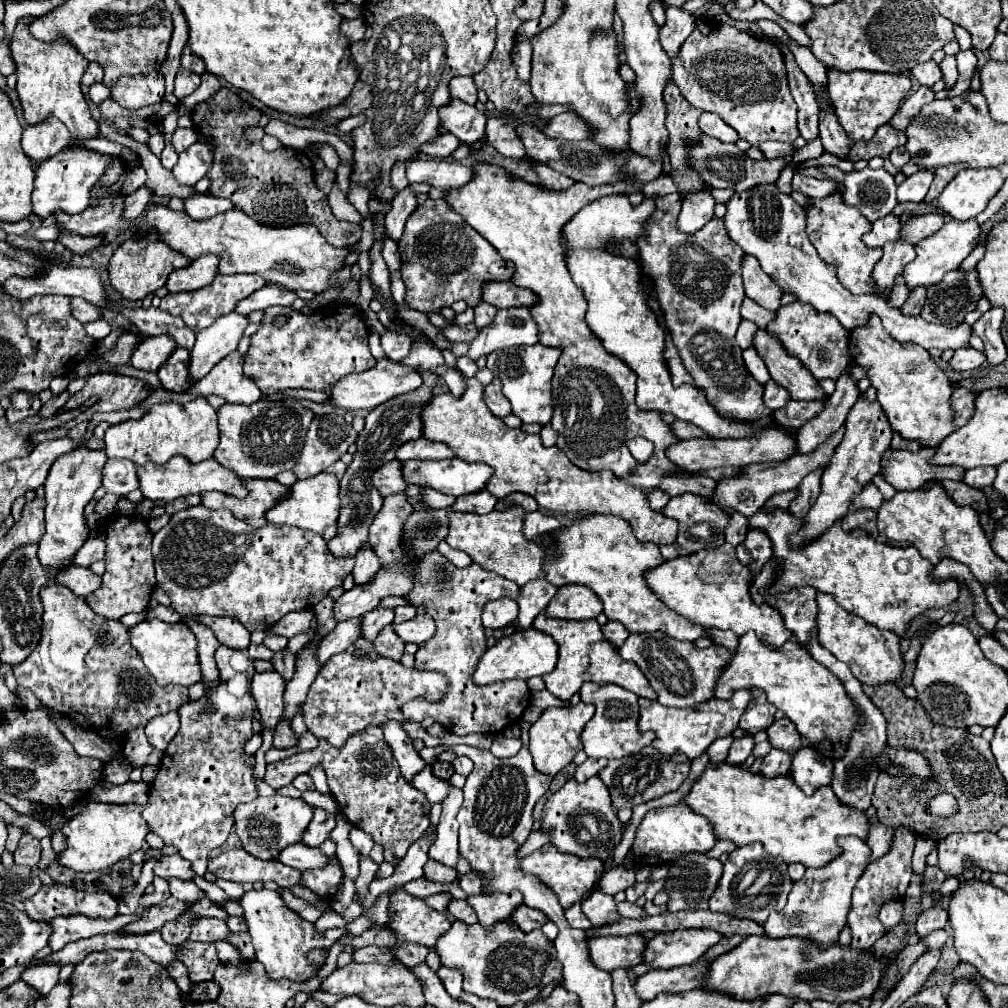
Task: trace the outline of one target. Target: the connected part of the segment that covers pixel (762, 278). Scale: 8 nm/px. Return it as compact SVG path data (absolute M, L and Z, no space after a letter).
M746 255L742 261L742 279L746 297L754 299L768 311L776 311L780 307L782 291L776 287L776 283L772 283L768 275L764 275L764 271L756 263L756 259L752 259L752 255Z

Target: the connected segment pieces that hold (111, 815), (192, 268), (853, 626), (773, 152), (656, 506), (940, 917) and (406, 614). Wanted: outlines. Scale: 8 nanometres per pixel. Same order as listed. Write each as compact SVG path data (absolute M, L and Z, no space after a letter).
M88 803L82 811L68 821L62 829L66 835L68 847L58 855L58 861L74 871L102 871L114 865L120 859L126 859L130 853L142 847L142 841L148 833L148 823L142 819L142 805L112 805L112 803Z
M204 255L196 261L192 261L188 267L184 267L180 271L172 271L172 275L168 275L166 289L170 293L200 289L200 287L212 283L212 279L216 275L216 267L218 267L218 257Z
M816 593L816 603L818 603L818 635L820 635L820 645L832 651L832 655L838 661L844 661L854 677L860 683L866 685L880 685L888 681L896 681L902 675L904 661L900 655L900 645L898 645L898 635L894 631L884 631L866 619L860 619L852 615L850 611L840 609L836 603L834 595L828 593Z
M768 141L768 143L762 143L760 145L762 153L766 155L766 159L776 159L776 157L794 157L796 155L796 149L788 143L778 143L778 141Z
M654 489L652 491L652 511L662 511L664 505L670 501L670 495L660 491L660 489Z
M930 907L926 911L920 913L920 917L916 919L916 935L918 937L928 937L930 933L938 931L938 929L944 929L948 923L948 913L946 909L940 909L940 907Z
M402 605L402 607L396 607L394 609L394 623L402 623L402 621L408 621L416 615L416 607L410 607L410 605Z

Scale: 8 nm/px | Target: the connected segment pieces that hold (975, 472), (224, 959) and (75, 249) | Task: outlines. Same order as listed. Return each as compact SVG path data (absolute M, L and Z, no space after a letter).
M974 467L964 471L964 483L974 487L974 489L984 489L990 487L996 477L996 467Z
M226 941L214 943L214 947L216 947L216 951L218 951L220 963L224 963L224 965L240 965L240 961L242 961L242 955L240 955L240 951L238 951L238 949L230 947Z
M62 231L58 241L74 255L84 255L84 253L88 253L100 245L98 237L82 237L82 235L72 233L72 231Z

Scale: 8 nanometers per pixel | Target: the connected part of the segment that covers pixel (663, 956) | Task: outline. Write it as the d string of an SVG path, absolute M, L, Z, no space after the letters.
M678 929L674 933L658 933L646 943L642 957L652 969L672 969L678 965L690 965L718 941L720 933L712 929Z

